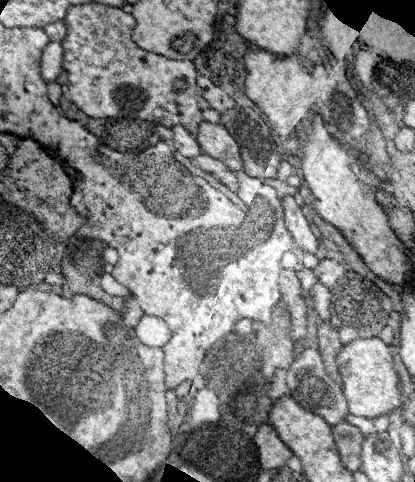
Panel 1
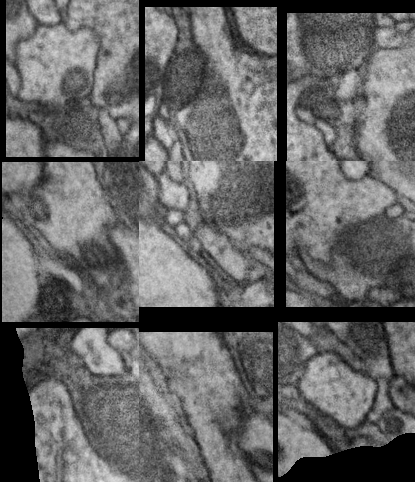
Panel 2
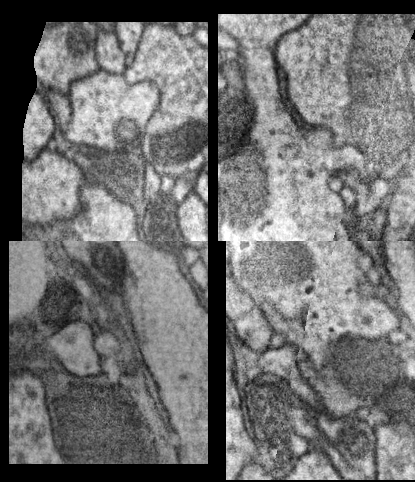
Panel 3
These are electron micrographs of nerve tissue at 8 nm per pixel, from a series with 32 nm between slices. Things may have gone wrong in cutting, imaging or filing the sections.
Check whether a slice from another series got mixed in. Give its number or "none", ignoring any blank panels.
none

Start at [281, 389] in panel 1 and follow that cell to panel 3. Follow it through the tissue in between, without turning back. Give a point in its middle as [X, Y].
[373, 415]

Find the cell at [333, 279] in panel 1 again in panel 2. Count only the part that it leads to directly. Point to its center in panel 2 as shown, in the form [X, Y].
[257, 295]

